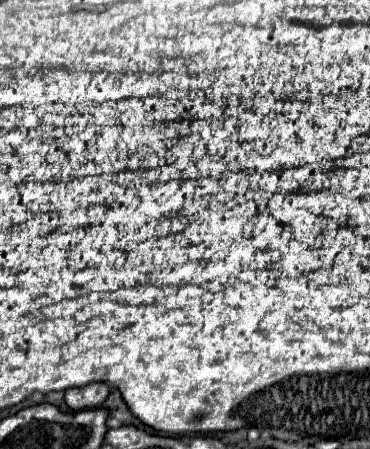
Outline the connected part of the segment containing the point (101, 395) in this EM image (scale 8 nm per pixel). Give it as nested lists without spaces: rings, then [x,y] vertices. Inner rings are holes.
[[[91,382],[81,388],[69,388],[65,390],[65,402],[73,410],[83,410],[83,408],[93,408],[103,404],[103,400],[109,394],[109,386],[103,382]]]

